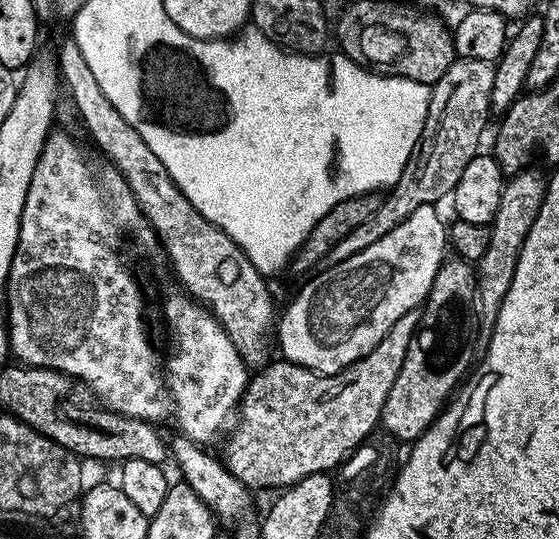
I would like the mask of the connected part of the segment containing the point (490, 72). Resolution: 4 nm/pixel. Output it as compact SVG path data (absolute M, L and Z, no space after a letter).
M461 57L454 59L446 74L443 74L439 78L439 82L432 85L430 89L424 128L421 131L420 140L413 151L411 159L408 160L407 166L404 167L403 174L388 191L387 195L389 196L380 201L376 214L363 222L358 229L351 230L351 233L347 234L346 238L339 242L334 250L331 250L330 254L325 256L323 262L326 267L337 265L339 262L351 258L352 254L367 249L372 243L377 242L379 238L383 238L384 234L390 233L395 226L399 226L399 223L405 221L419 206L436 205L439 200L452 195L455 186L459 182L460 175L463 174L463 170L467 168L471 158L480 153L481 136L487 126L489 116L491 117L490 100L491 89L494 85L494 70L495 66L488 60L463 59Z

